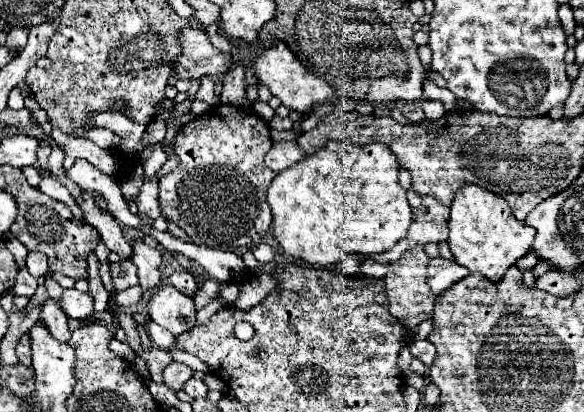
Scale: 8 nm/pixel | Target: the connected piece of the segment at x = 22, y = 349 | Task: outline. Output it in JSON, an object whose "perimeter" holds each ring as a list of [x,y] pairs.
{"perimeter":[[[28,333],[20,337],[20,341],[16,345],[16,355],[18,355],[20,363],[24,363],[24,365],[30,365],[32,363],[32,359],[30,359],[32,353],[30,353],[30,337],[28,337]]]}

